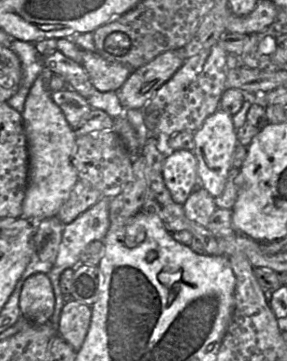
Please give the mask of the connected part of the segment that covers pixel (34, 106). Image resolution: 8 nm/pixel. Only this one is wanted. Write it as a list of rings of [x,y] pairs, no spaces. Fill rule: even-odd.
[[[44,68],[34,81],[22,112],[28,150],[28,179],[22,203],[22,218],[40,221],[57,216],[79,180],[72,164],[73,149],[77,139],[60,107],[52,100],[49,82],[52,72]]]

